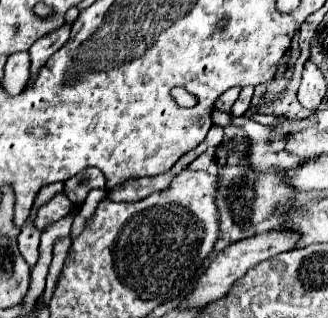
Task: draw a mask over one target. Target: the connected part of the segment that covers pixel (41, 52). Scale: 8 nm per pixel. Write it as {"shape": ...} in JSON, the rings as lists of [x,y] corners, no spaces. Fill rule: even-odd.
{"shape":[[[66,24],[66,26],[62,26],[62,30],[56,30],[54,34],[48,34],[44,38],[40,38],[38,42],[34,42],[34,46],[30,48],[32,64],[30,64],[30,78],[28,78],[26,86],[34,84],[34,78],[38,76],[38,70],[48,62],[48,58],[52,54],[56,54],[62,48],[62,44],[66,44],[68,34],[70,34],[70,26]]]}

